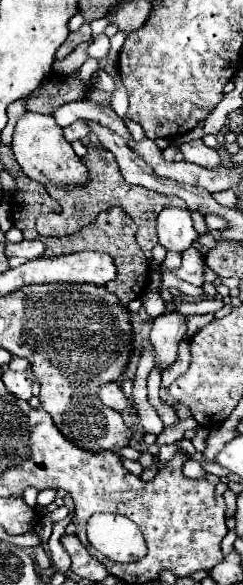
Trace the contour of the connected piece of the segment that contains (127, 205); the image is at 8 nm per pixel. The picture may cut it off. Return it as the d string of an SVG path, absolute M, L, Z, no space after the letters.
M88 145L88 153L82 159L84 165L90 171L90 183L84 189L60 189L60 187L46 187L48 195L62 207L59 214L41 215L36 221L36 231L44 237L63 237L80 231L83 227L94 220L94 217L108 209L108 207L120 207L138 227L136 231L136 243L140 245L140 249L144 251L146 259L150 261L152 257L152 249L156 247L158 239L156 239L156 217L164 207L186 207L186 203L180 197L168 197L168 195L160 195L156 191L148 191L144 187L136 187L136 185L128 185L122 175L120 169L116 165L116 159L110 151L100 149L96 145Z

